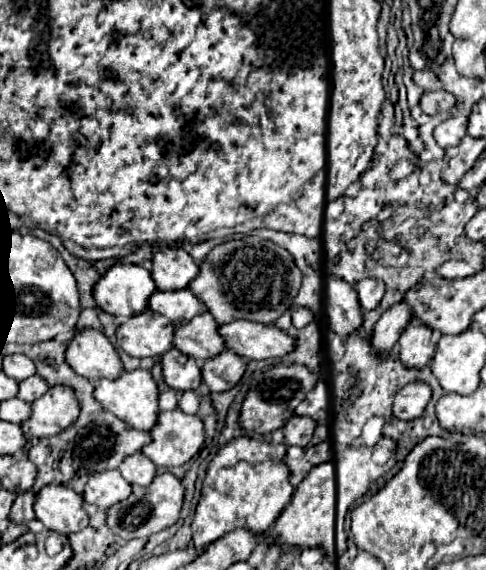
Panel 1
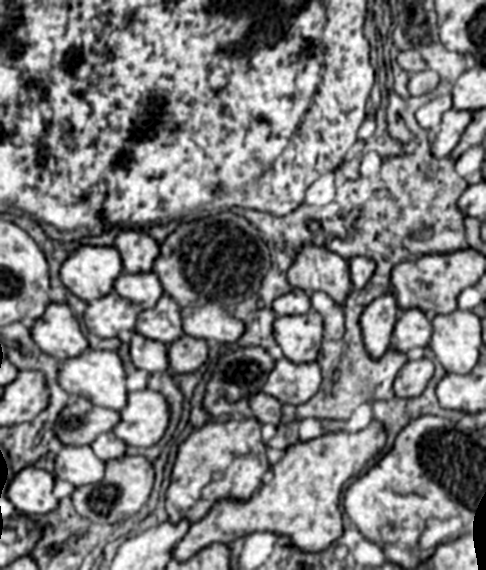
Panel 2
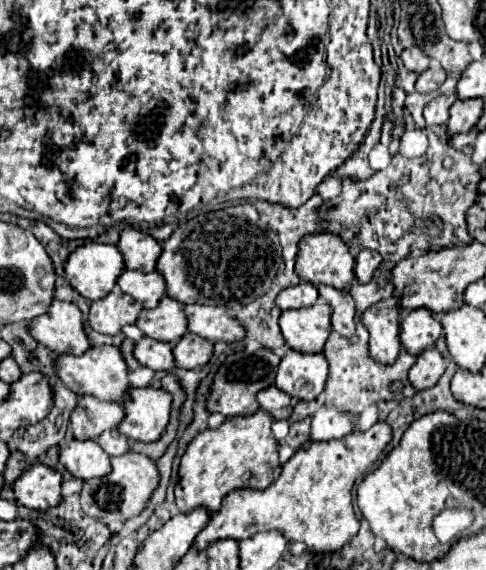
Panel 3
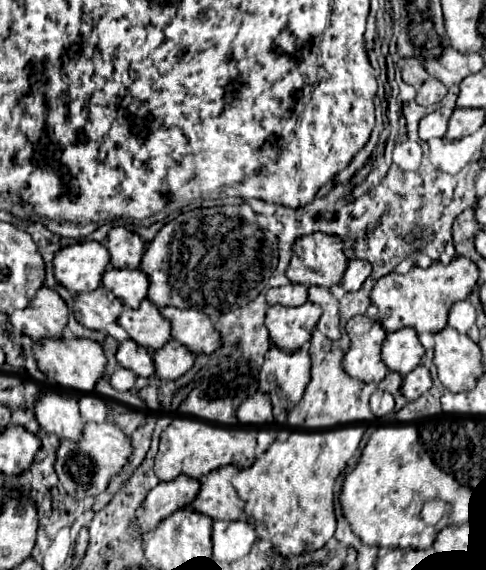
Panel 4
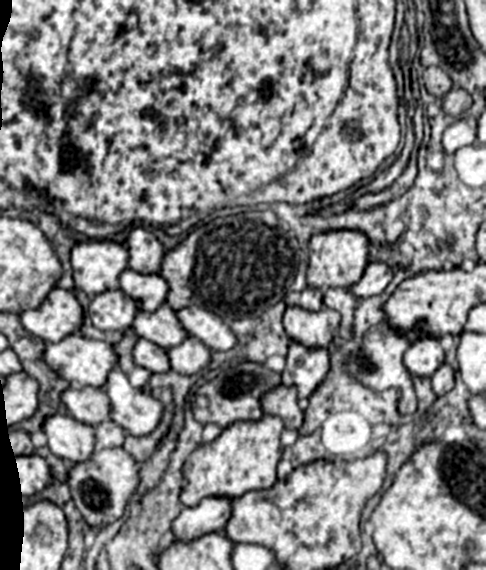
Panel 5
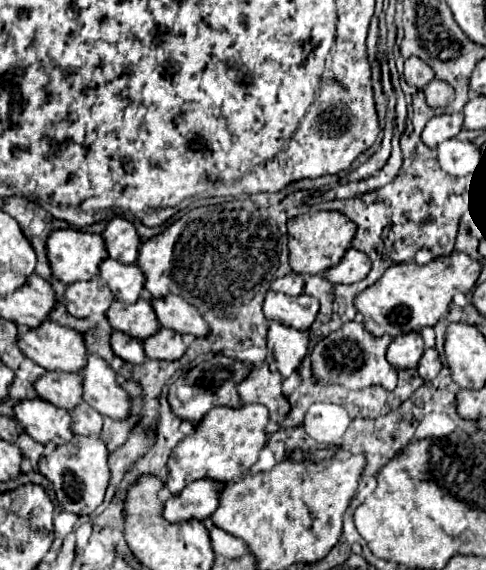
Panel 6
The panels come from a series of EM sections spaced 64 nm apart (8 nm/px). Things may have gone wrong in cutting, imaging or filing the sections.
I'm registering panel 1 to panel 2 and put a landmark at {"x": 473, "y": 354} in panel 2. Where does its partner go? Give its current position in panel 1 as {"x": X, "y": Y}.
{"x": 477, "y": 376}

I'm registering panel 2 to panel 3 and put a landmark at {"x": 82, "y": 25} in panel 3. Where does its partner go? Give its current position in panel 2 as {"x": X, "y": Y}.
{"x": 76, "y": 25}

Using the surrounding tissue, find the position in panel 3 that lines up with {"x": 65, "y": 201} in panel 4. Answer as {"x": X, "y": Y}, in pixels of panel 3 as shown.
{"x": 69, "y": 200}

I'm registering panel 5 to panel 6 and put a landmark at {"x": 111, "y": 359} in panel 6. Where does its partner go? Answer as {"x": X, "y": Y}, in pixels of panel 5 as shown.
{"x": 128, "y": 367}

